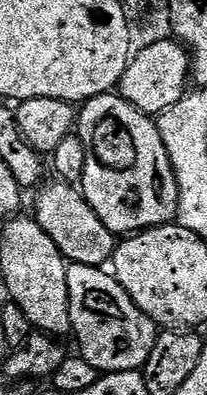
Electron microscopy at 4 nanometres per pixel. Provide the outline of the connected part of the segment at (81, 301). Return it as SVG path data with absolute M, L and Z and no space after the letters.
M71 263L66 273L70 326L72 336L78 339L77 351L85 360L92 362L100 374L145 369L156 339L154 321L138 309L124 286L120 286L118 279L105 267Z

